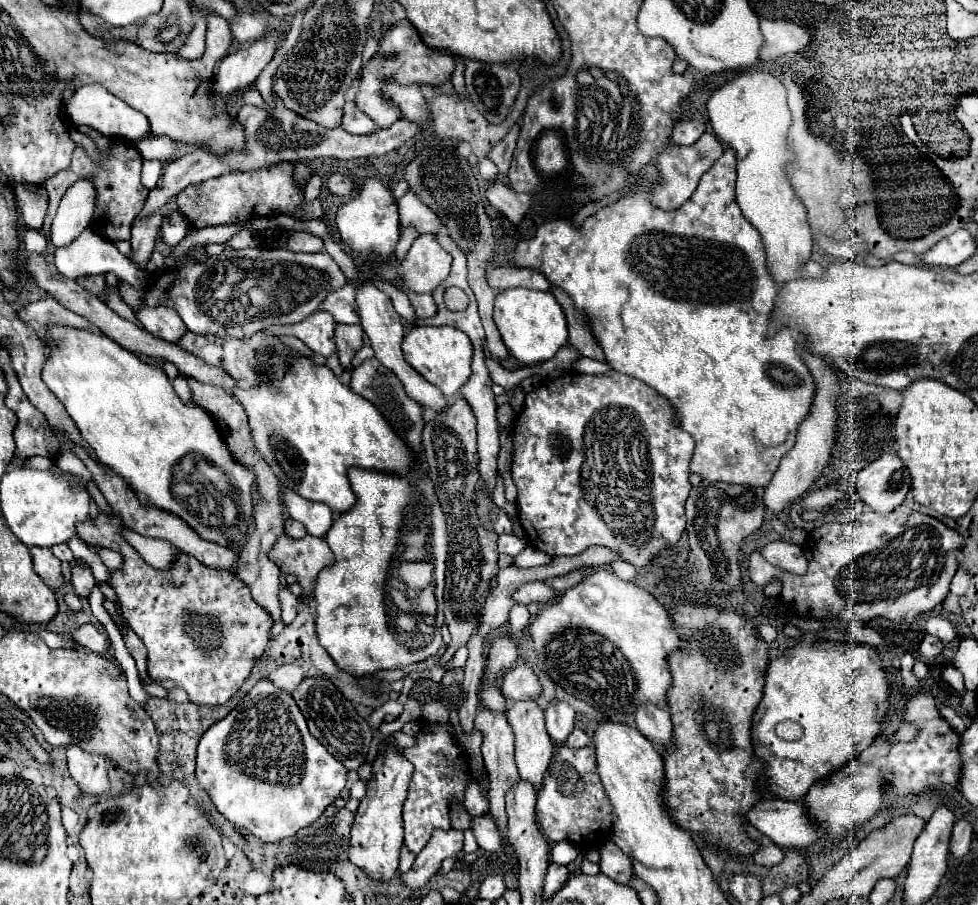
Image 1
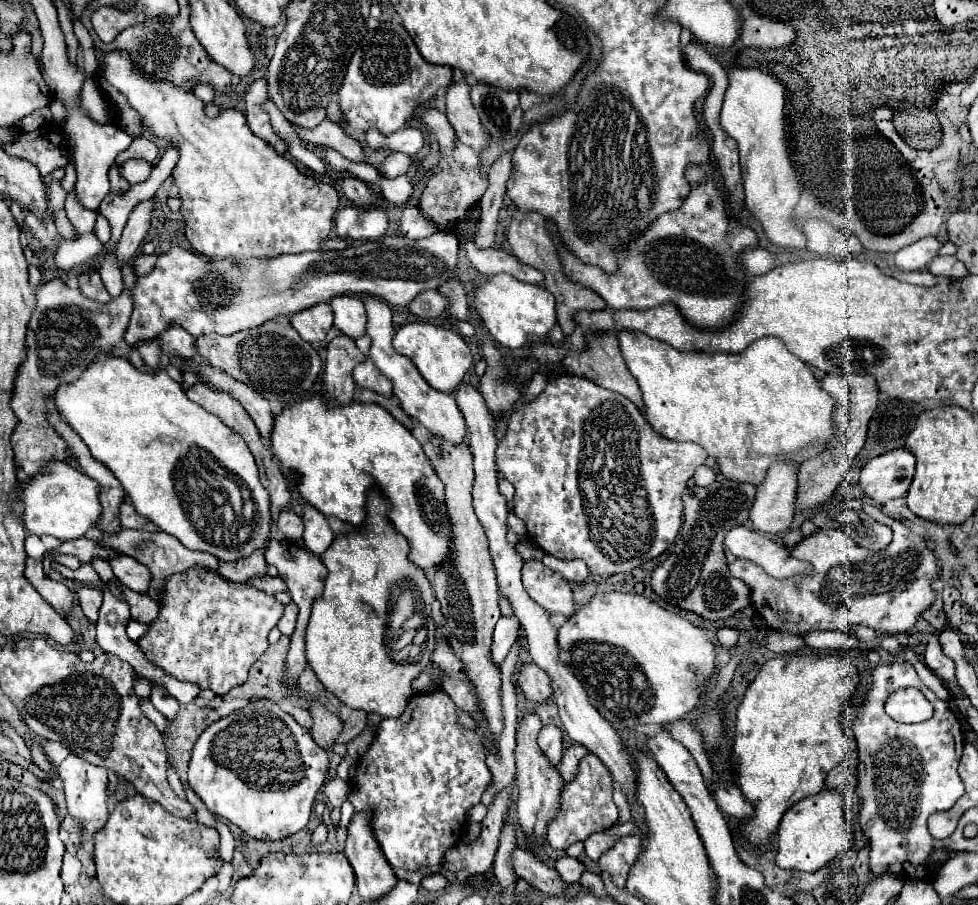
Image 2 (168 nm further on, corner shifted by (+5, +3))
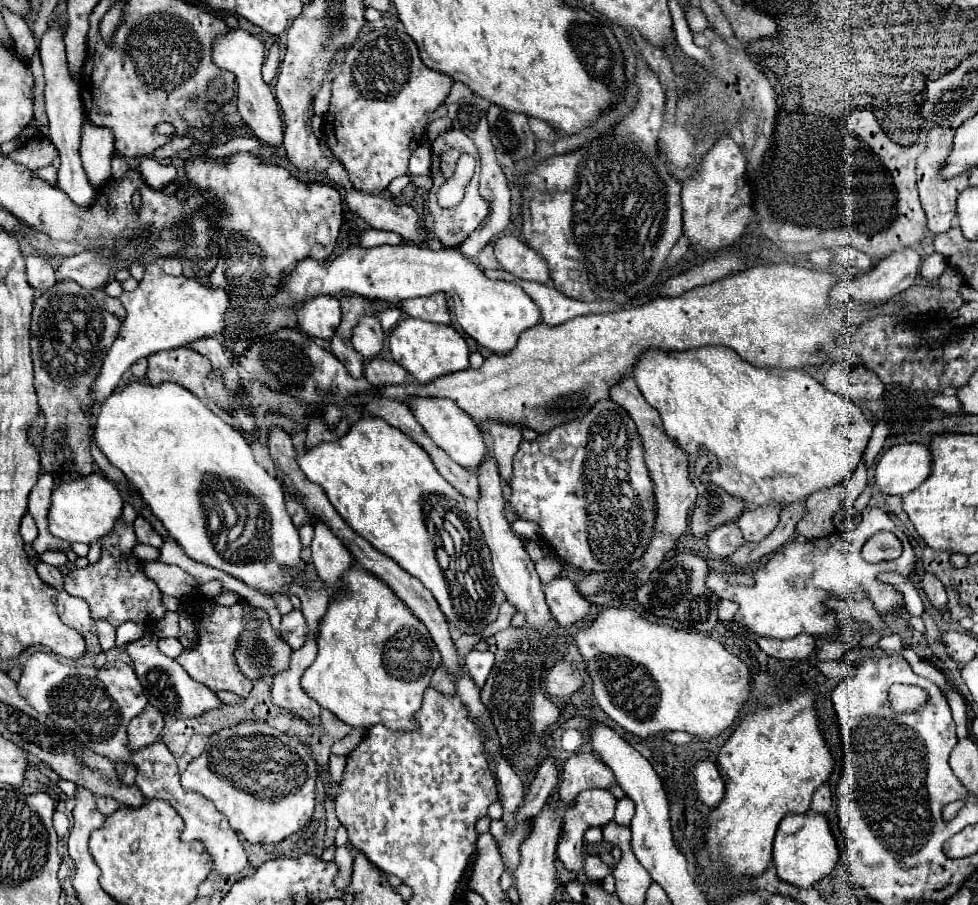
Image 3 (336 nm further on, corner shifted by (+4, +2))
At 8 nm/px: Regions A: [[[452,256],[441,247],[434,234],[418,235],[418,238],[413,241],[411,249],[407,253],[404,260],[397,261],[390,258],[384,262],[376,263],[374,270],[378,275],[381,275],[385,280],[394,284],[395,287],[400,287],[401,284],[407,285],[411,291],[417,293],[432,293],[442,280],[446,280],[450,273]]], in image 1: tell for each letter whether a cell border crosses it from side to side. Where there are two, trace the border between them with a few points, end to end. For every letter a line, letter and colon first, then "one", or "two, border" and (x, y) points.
A: one

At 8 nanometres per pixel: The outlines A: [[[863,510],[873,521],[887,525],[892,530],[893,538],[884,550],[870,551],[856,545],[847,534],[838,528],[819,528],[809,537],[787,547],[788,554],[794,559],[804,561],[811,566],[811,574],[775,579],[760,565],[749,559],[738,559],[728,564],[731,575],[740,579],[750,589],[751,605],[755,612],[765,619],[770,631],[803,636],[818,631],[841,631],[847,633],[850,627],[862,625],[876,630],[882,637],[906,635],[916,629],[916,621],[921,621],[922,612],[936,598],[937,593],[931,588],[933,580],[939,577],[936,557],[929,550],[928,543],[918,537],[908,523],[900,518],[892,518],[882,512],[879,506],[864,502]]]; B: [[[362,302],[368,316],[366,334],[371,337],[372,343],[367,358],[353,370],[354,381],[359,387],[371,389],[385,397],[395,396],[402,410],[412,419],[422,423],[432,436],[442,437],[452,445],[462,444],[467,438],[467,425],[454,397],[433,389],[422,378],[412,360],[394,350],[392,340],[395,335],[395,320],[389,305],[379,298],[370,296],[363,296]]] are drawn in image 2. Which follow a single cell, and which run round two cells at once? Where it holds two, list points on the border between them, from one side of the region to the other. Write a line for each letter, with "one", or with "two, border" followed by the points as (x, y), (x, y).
A: one
B: two, border (368, 357), (391, 380), (392, 394)

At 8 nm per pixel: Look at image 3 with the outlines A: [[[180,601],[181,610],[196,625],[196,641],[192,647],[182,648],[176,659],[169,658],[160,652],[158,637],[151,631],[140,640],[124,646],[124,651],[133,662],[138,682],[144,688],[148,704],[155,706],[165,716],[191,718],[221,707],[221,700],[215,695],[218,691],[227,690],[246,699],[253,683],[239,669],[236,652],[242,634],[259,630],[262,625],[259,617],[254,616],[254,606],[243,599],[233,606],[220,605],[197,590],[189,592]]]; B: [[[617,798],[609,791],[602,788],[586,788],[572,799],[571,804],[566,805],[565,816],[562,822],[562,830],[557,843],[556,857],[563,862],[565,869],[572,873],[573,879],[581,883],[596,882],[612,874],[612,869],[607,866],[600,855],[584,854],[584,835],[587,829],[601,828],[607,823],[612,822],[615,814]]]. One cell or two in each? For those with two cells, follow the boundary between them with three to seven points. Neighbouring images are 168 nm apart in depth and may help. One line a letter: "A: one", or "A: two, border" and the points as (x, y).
A: two, border (176, 659), (192, 679), (200, 681), (214, 693)
B: two, border (584, 854), (581, 872), (590, 880)

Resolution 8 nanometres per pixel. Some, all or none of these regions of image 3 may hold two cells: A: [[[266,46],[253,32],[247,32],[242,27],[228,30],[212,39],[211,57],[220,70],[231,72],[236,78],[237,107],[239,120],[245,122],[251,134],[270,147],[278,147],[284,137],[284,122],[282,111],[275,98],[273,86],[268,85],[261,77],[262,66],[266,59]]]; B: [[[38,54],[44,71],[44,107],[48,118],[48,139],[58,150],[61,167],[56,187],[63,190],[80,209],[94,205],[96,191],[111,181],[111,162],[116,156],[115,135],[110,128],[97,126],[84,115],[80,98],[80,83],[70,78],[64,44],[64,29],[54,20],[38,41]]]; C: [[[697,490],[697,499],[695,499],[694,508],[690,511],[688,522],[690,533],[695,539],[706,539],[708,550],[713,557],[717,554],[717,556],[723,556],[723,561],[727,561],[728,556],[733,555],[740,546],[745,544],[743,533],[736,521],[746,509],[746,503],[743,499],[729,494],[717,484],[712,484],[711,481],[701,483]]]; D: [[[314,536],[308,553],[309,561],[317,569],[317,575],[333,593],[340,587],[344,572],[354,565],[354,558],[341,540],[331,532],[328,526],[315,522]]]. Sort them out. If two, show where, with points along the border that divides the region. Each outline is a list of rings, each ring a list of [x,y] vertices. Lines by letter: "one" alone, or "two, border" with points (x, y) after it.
A: one
B: two, border (84, 115), (82, 124), (79, 127), (79, 161), (87, 180), (95, 191)
C: two, border (735, 521), (719, 525), (706, 538)
D: one

